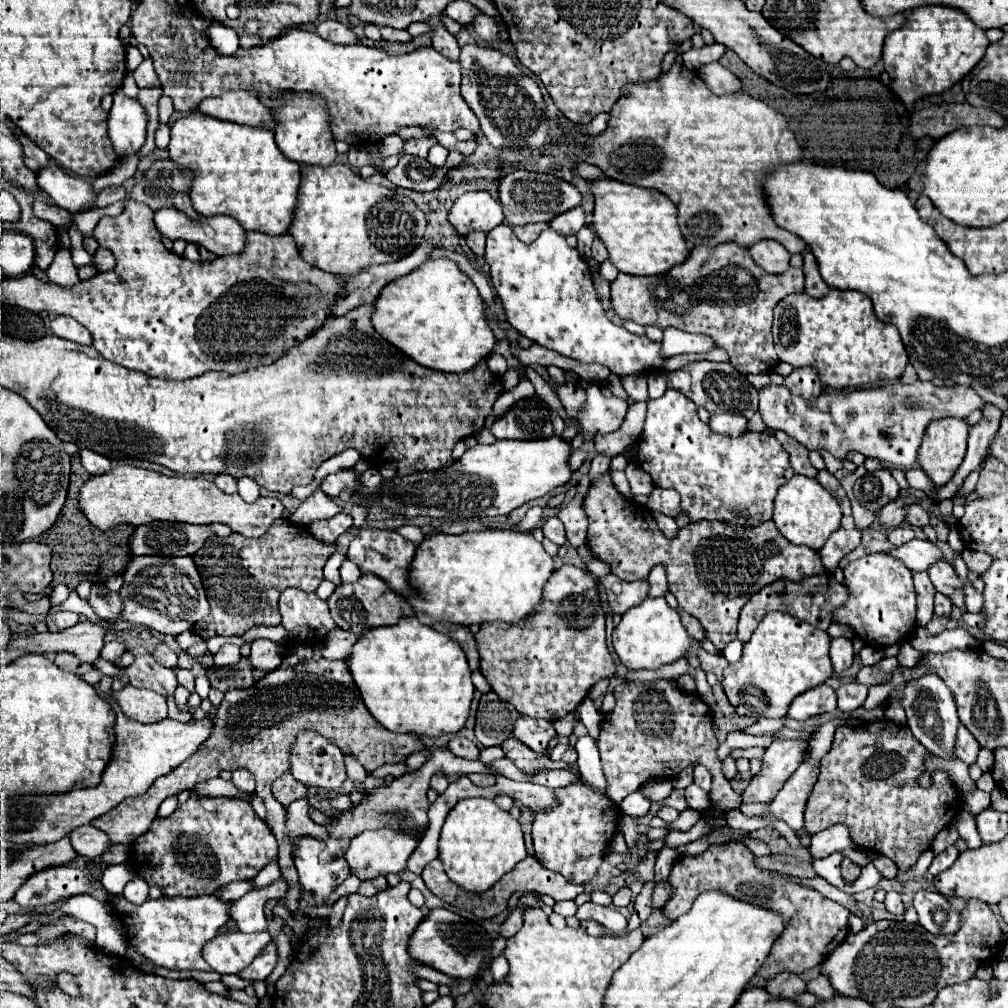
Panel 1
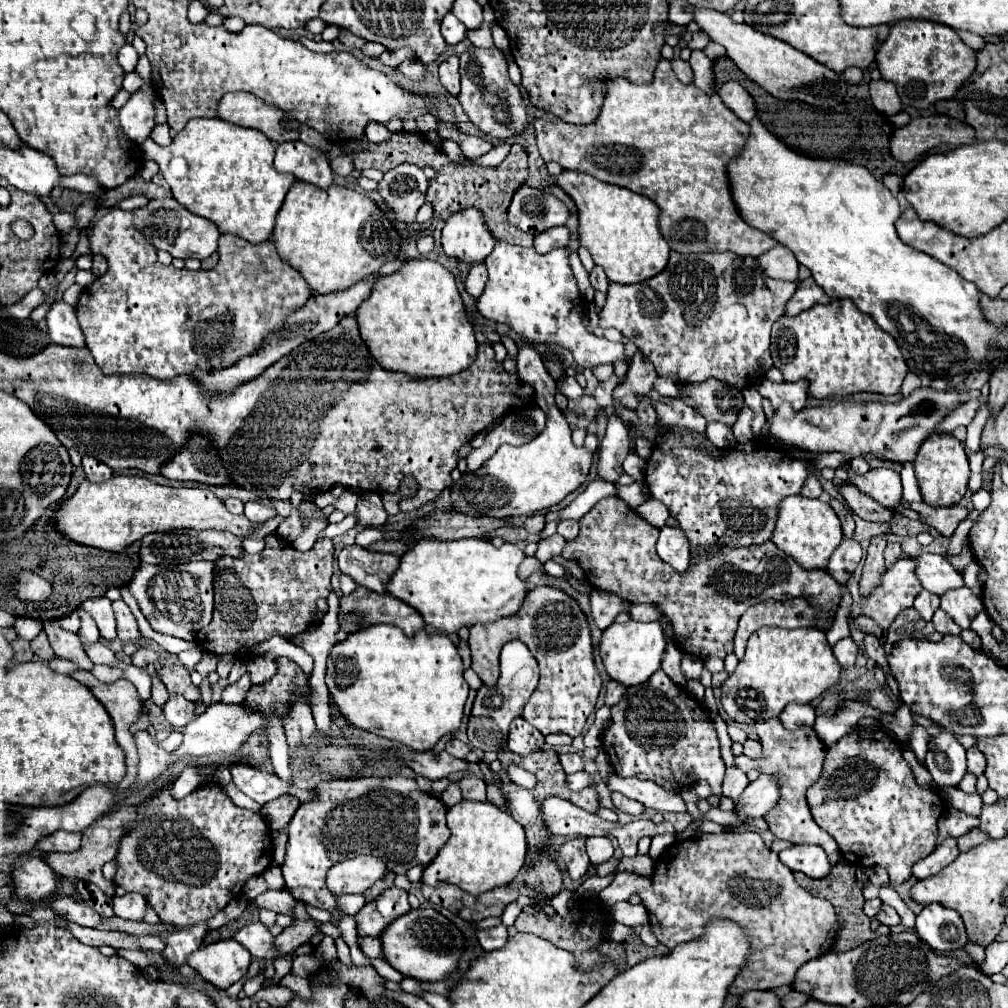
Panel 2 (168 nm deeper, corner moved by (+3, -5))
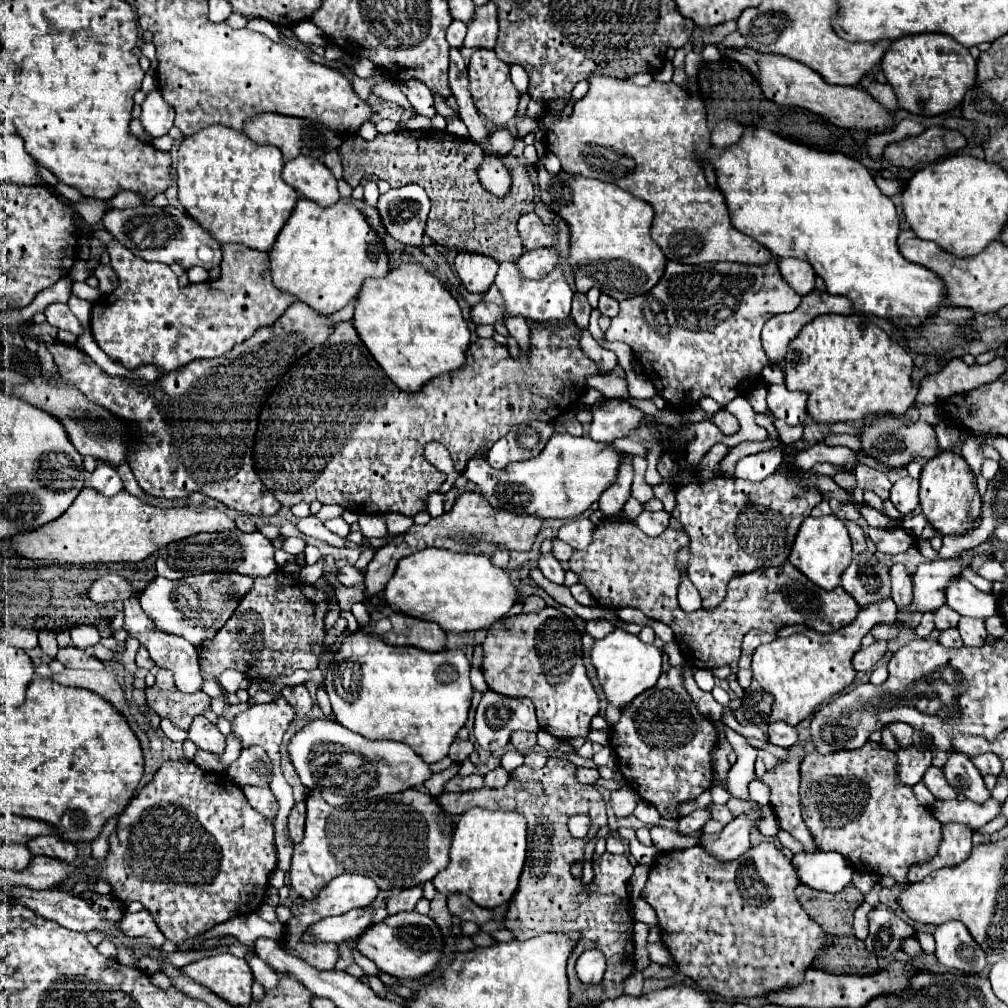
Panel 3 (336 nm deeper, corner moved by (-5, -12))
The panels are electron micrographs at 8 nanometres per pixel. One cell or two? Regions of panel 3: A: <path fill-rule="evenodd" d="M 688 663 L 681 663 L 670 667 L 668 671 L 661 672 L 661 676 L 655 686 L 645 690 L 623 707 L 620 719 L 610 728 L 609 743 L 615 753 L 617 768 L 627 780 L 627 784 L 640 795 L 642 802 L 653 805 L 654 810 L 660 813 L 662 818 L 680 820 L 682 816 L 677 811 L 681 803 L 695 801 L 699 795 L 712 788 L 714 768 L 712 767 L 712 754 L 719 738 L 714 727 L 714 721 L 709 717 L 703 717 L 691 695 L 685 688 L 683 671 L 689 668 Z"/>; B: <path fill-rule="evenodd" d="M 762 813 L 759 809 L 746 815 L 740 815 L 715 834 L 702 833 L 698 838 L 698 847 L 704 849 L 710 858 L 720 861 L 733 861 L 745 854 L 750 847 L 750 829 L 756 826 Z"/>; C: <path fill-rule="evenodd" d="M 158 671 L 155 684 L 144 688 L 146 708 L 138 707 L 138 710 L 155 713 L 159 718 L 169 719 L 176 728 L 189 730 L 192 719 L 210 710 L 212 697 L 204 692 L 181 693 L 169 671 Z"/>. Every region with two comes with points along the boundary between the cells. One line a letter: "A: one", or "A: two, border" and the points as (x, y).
A: one
B: one
C: one

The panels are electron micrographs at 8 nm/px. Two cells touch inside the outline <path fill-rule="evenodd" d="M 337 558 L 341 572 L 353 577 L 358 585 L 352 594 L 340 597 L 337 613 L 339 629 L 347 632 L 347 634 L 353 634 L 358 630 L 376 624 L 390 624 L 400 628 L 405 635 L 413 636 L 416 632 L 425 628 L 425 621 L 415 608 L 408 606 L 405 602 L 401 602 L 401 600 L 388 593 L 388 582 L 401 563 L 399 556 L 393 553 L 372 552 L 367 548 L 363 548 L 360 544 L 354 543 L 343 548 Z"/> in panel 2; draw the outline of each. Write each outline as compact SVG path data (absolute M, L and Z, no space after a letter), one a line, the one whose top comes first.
M356 543L343 548L337 558L343 574L377 594L388 594L388 582L401 563L401 558L393 553L372 552Z
M357 586L352 594L340 597L337 620L339 629L347 632L347 634L353 634L358 630L363 630L376 624L390 624L400 628L405 635L413 636L426 626L421 614L412 606L408 606L408 604L401 602L401 600L391 596L389 593L377 594L377 592L369 591L369 588L362 586Z

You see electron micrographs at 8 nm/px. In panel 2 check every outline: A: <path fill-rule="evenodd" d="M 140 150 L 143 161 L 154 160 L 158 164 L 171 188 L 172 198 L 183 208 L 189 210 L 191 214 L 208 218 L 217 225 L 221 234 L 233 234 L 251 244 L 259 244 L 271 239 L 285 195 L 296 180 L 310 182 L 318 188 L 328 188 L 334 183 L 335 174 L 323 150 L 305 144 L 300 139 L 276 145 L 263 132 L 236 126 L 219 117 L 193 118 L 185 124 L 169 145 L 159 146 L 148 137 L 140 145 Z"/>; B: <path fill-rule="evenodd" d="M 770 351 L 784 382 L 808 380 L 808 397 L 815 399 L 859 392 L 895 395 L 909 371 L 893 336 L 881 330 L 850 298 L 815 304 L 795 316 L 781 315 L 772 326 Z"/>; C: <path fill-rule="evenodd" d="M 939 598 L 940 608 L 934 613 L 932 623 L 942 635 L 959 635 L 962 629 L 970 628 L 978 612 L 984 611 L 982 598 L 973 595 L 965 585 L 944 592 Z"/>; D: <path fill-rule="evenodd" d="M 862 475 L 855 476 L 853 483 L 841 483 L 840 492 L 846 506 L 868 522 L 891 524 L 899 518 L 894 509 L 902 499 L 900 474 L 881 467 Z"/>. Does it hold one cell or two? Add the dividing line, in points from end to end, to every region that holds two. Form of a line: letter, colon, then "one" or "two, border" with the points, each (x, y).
A: two, border (276, 145), (273, 166), (278, 171), (290, 173), (296, 179)
B: one
C: two, border (940, 606), (951, 618), (961, 629)
D: two, border (851, 483), (882, 505), (893, 509)

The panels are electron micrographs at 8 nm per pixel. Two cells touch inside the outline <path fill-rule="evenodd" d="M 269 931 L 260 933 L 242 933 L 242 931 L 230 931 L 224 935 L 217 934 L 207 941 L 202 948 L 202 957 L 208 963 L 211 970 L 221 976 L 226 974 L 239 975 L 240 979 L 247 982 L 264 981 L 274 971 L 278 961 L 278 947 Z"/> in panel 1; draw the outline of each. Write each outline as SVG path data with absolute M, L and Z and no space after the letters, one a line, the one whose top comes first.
M239 930L224 935L217 934L204 944L202 957L211 970L221 976L239 975L243 969L250 966L270 940L273 940L273 937L267 930L250 934Z
M275 939L270 940L250 966L240 972L240 979L245 979L247 982L264 981L274 971L278 961L279 953L276 944Z

